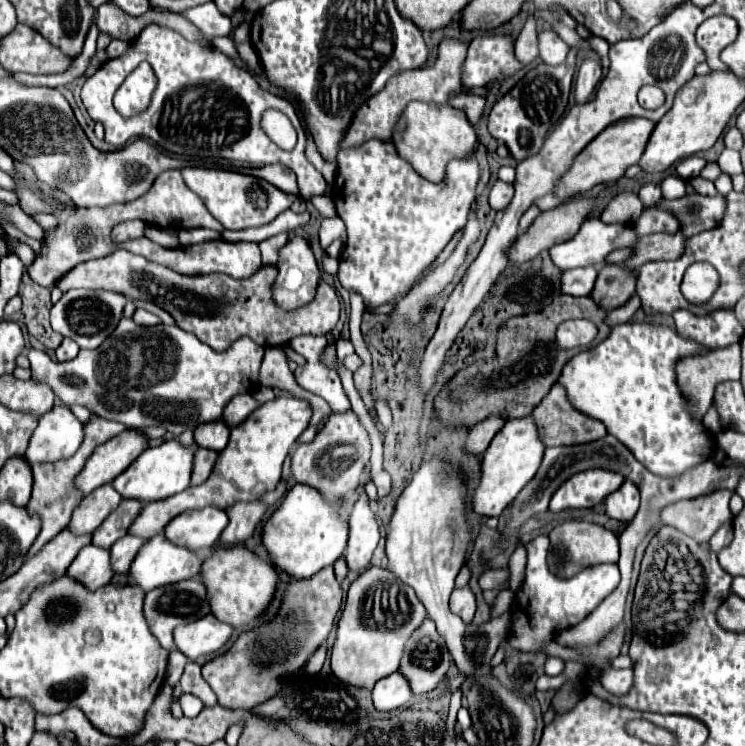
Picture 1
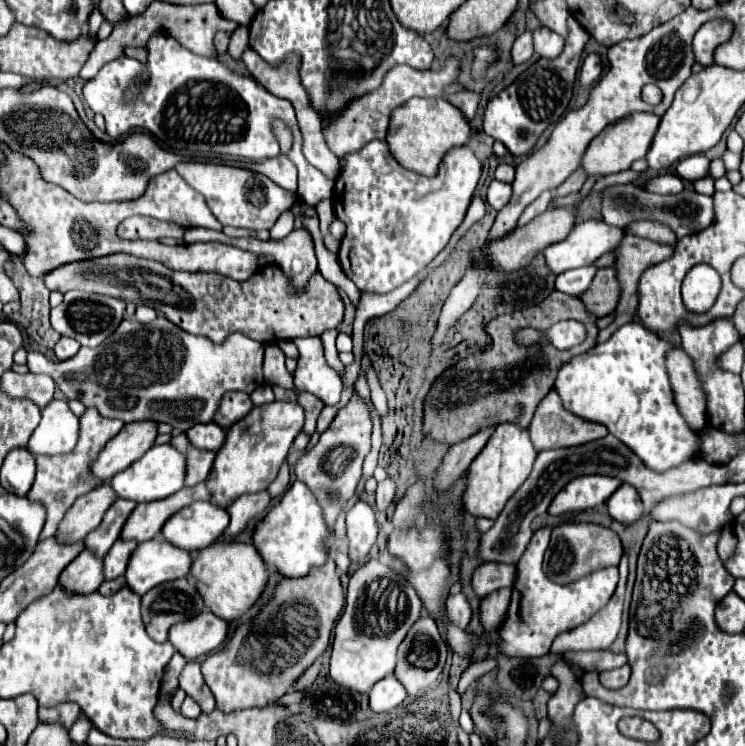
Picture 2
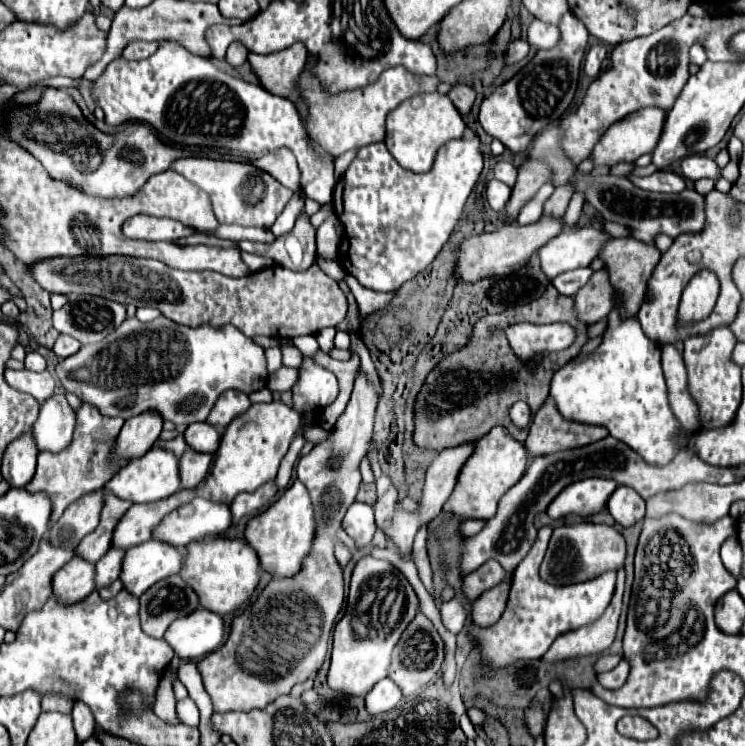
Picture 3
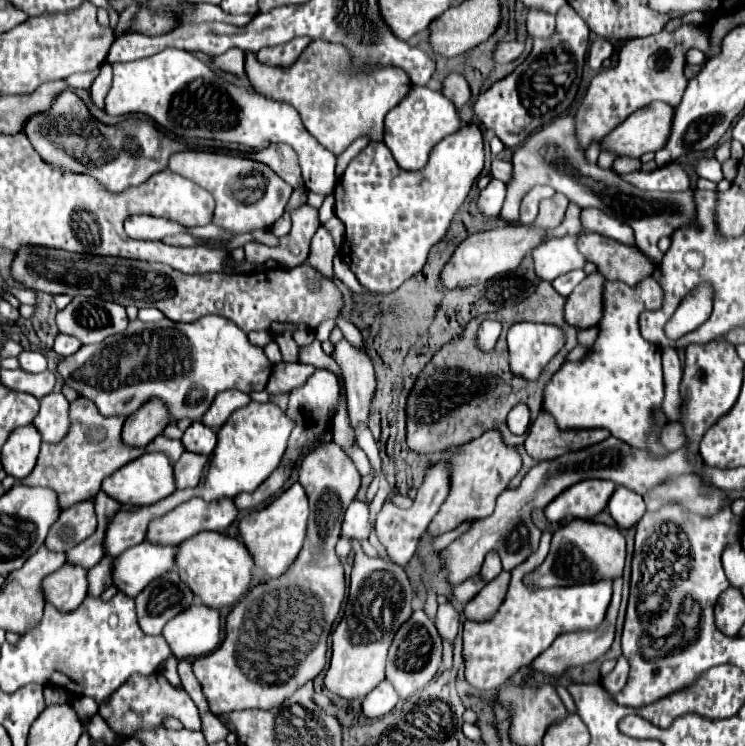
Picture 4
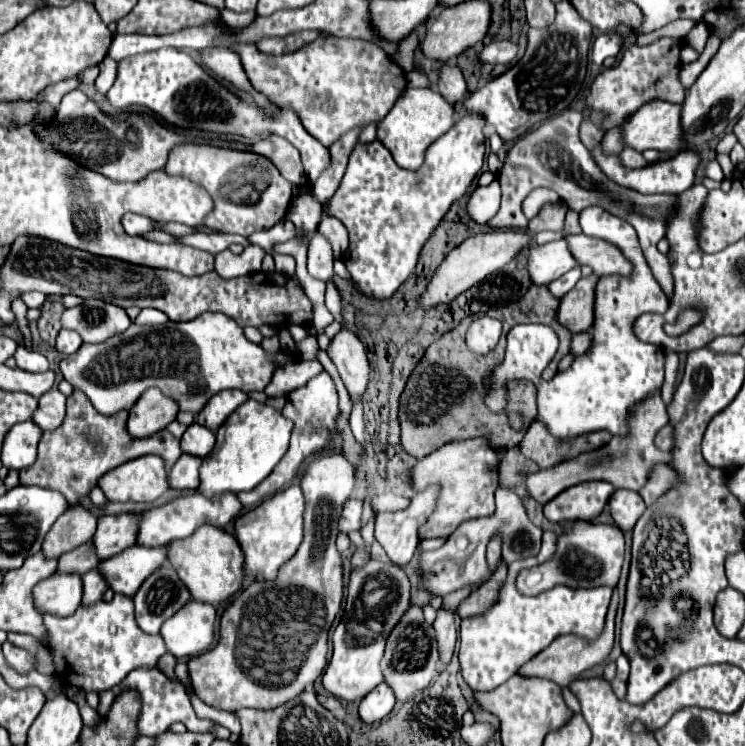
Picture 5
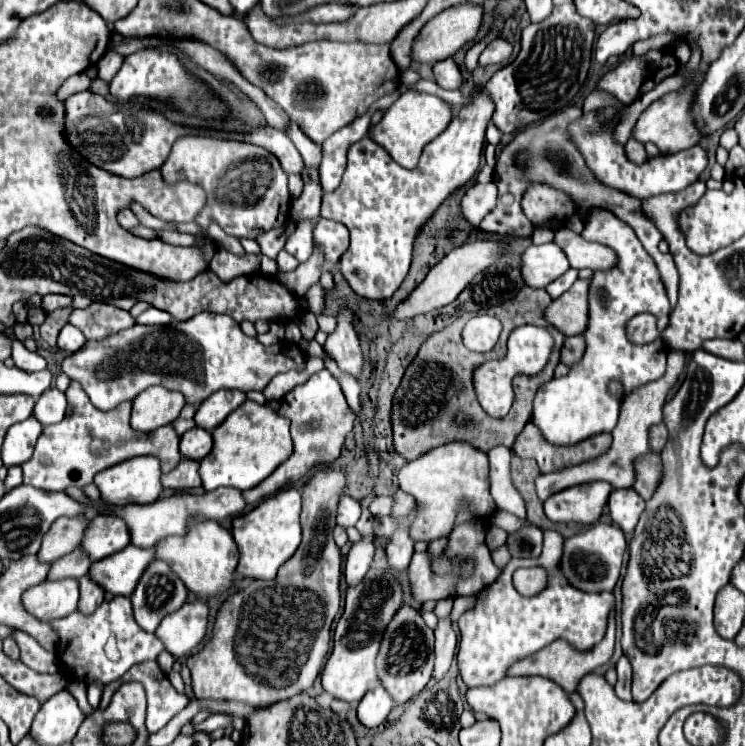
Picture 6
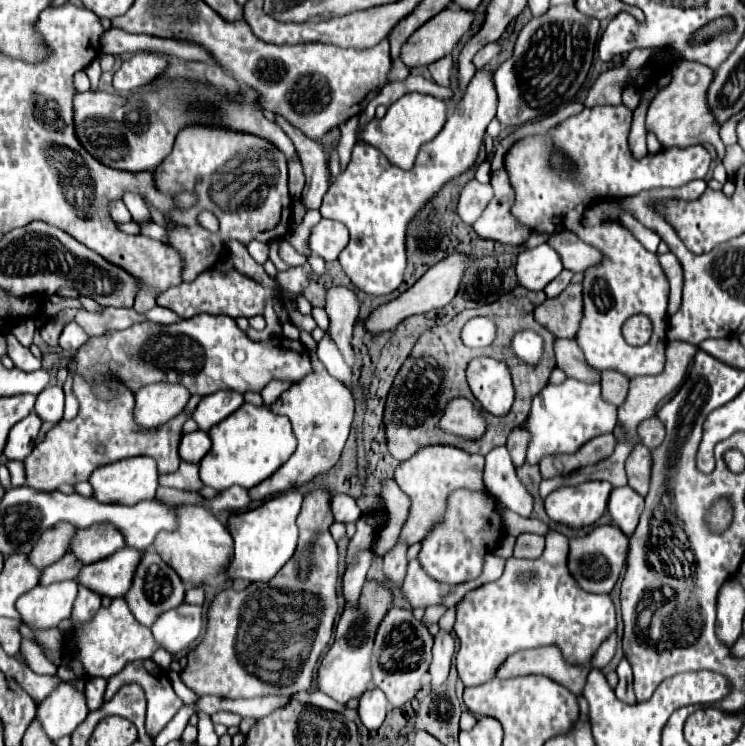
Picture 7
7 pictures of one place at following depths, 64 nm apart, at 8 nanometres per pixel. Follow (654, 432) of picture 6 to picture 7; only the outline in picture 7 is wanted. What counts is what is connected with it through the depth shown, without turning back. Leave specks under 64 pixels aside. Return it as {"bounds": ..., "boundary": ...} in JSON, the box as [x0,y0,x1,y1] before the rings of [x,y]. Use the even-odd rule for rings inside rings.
{"bounds":[638,418,666,450],"boundary":[[[654,418],[654,420],[644,420],[642,426],[638,426],[638,436],[642,438],[642,444],[644,444],[646,448],[650,448],[650,450],[662,444],[664,434],[666,434],[666,432],[664,432],[664,426],[662,426],[662,422],[660,422],[658,418]]]}

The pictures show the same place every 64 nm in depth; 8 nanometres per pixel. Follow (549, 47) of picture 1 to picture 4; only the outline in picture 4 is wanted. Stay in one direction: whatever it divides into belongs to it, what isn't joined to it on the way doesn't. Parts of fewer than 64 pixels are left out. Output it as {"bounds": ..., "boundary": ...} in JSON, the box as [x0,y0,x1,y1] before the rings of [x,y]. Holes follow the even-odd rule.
{"bounds":[528,8,554,38],"boundary":[[[528,8],[528,34],[538,38],[548,38],[554,32],[554,16],[540,10],[540,8]]]}

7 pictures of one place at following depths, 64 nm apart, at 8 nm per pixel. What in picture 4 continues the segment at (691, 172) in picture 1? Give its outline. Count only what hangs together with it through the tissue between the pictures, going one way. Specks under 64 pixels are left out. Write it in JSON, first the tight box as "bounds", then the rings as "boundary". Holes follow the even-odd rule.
{"bounds":[696,158,722,182],"boundary":[[[704,158],[700,162],[696,162],[696,172],[700,178],[712,180],[712,182],[720,182],[722,180],[722,170],[720,170],[720,162],[716,158]]]}

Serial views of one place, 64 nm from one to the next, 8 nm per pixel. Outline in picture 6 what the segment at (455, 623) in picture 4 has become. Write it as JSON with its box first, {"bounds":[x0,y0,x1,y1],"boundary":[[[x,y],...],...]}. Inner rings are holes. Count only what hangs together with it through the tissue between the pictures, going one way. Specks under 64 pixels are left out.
{"bounds":[432,618,456,680],"boundary":[[[446,618],[438,622],[434,634],[436,634],[436,648],[434,648],[436,662],[434,662],[432,676],[434,676],[434,680],[442,680],[446,676],[446,672],[450,670],[450,664],[456,654],[456,634],[454,634],[452,624]]]}

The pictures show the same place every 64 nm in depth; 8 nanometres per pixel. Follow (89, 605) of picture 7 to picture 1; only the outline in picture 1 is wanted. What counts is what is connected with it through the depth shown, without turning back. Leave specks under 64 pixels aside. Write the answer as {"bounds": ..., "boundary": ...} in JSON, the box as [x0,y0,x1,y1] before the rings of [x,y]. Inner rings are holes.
{"bounds":[110,534,144,574],"boundary":[[[126,534],[126,538],[120,538],[118,542],[114,542],[114,546],[110,548],[110,562],[112,562],[112,570],[114,574],[126,574],[134,556],[138,554],[138,548],[144,544],[144,538],[138,536],[130,536]]]}

